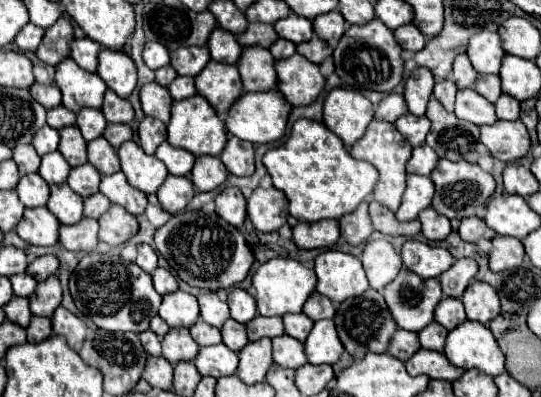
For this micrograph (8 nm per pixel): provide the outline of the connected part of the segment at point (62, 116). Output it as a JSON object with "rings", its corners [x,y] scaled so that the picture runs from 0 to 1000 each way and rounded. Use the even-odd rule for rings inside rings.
{"rings":[[[116,264],[87,280],[87,315],[98,325],[116,325],[128,315],[139,315],[139,285],[128,285],[128,275],[120,275]]]}

